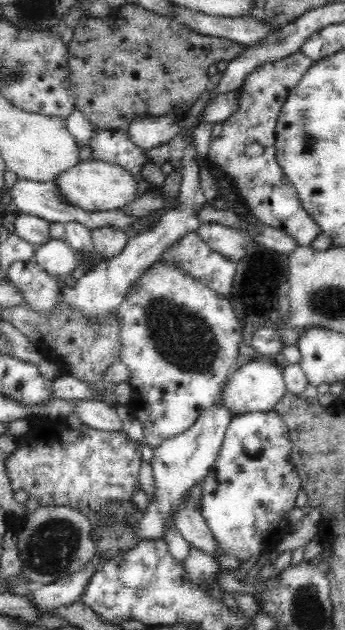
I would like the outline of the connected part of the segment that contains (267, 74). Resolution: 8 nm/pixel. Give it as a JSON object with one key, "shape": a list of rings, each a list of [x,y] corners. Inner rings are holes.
{"shape":[[[298,51],[276,62],[267,62],[256,67],[252,74],[248,75],[244,84],[239,89],[238,107],[236,112],[227,120],[214,124],[211,128],[210,149],[205,161],[210,162],[213,168],[220,171],[222,178],[228,180],[230,188],[235,196],[240,198],[249,214],[260,220],[265,226],[286,232],[290,235],[296,246],[308,246],[320,234],[320,229],[312,221],[312,218],[304,210],[297,195],[296,189],[282,172],[275,158],[275,126],[277,119],[286,102],[288,93],[298,85],[302,75],[306,73],[313,60]]]}

